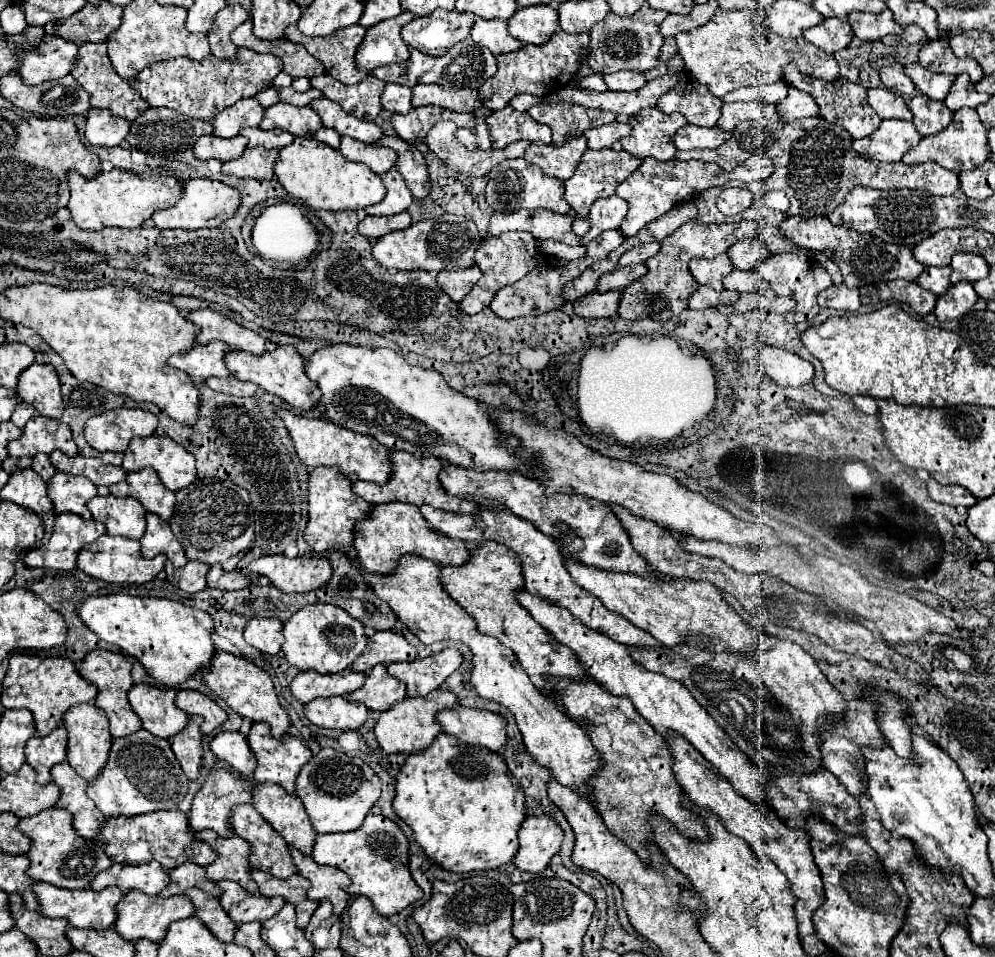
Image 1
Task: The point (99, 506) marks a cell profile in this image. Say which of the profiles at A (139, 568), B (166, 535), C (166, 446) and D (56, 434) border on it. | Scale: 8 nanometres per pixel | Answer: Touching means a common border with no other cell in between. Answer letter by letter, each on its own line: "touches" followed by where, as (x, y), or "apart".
A: touches (122, 536)
B: touches (145, 526)
C: apart
D: apart

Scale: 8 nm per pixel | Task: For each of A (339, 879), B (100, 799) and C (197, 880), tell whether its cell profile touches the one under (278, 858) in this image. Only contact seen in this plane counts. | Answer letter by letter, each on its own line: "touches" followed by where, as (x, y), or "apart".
A: touches (293, 861)
B: apart
C: apart

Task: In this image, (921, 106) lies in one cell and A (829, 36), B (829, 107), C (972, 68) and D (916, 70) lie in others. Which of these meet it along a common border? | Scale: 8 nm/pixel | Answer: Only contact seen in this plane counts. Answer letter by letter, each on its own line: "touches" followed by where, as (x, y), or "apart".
A: apart
B: apart
C: apart
D: touches (929, 97)

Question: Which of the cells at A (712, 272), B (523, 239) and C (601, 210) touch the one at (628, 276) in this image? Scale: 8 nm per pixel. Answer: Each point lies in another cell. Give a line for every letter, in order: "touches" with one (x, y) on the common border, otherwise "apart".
A: apart
B: apart
C: apart

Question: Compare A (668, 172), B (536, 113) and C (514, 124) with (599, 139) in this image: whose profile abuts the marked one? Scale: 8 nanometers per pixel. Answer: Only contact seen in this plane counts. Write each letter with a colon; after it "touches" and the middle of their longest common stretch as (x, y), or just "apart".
A: apart
B: touches (598, 125)
C: apart

